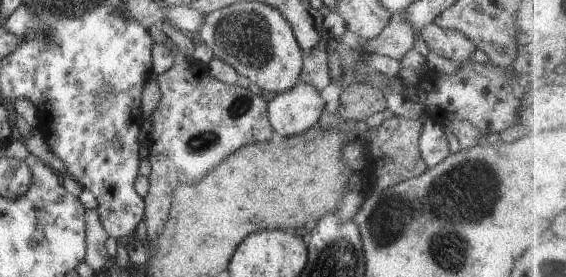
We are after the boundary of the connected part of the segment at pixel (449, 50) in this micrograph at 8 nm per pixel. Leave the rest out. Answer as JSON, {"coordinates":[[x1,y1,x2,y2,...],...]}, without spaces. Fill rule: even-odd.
{"coordinates":[[432,22,418,32,429,50,436,54,464,63,477,48,460,31,445,29]]}

